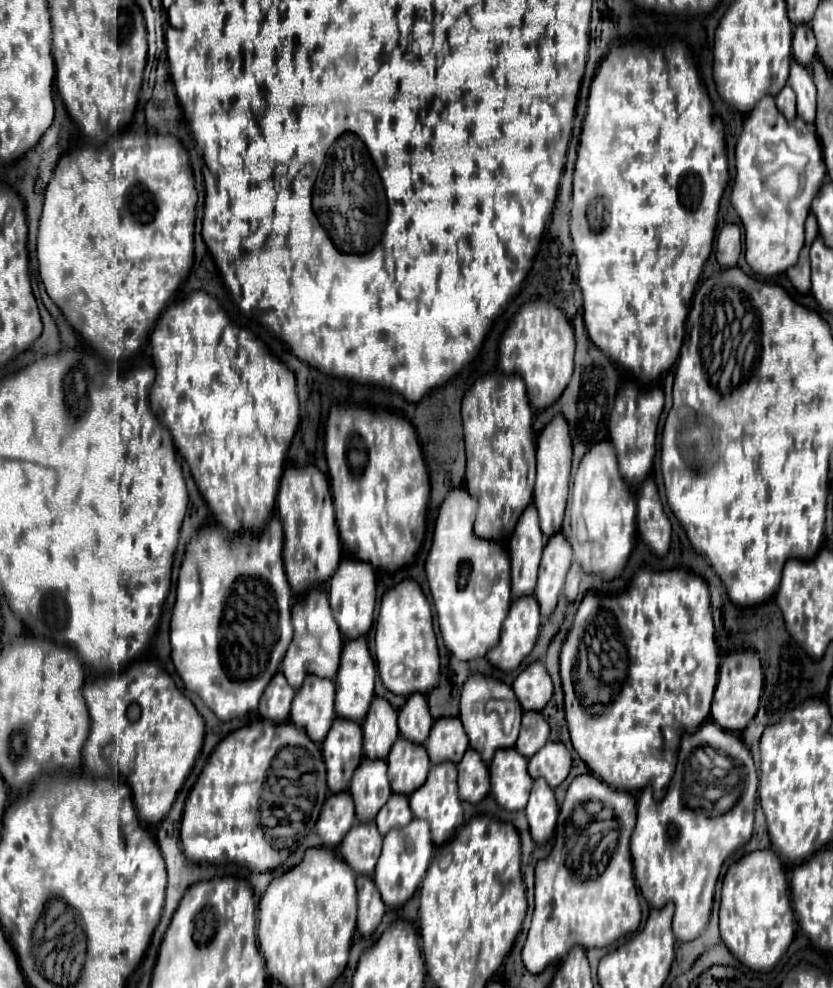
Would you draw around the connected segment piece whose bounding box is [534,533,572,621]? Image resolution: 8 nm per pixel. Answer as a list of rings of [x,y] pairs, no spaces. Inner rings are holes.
[[[556,533],[554,537],[550,537],[550,541],[544,547],[544,555],[538,571],[538,585],[534,591],[542,621],[550,617],[550,613],[558,603],[570,563],[572,563],[570,545],[562,533]]]

